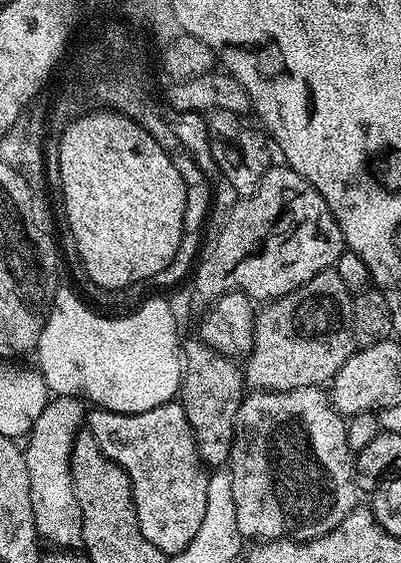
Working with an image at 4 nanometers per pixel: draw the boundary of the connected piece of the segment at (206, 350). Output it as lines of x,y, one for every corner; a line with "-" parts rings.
198,337
184,338
181,343
183,381
179,385
178,402
182,403
189,417
195,444
204,464
219,469
230,460
235,436
237,409
245,394
245,371
236,360
223,355

